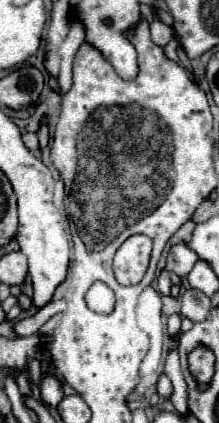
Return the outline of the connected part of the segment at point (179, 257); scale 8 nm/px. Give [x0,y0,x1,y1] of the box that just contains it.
[168,244,198,278]

